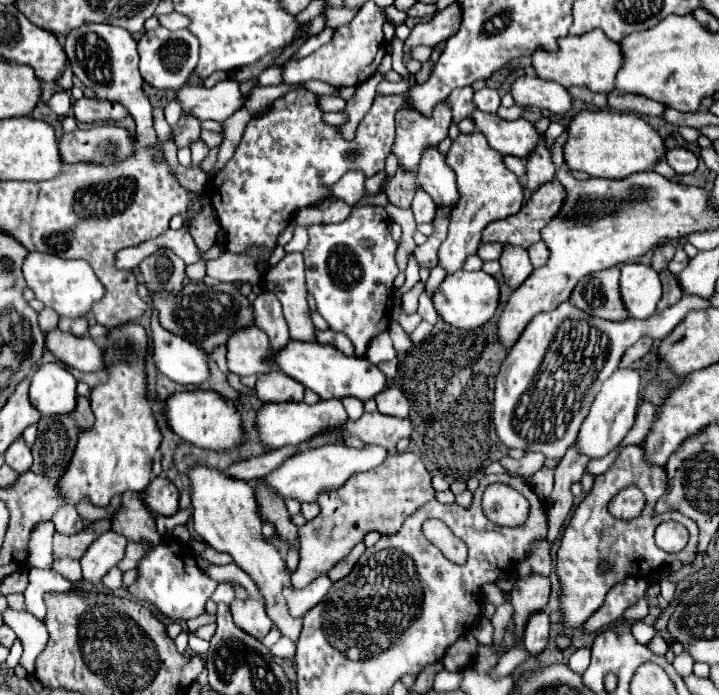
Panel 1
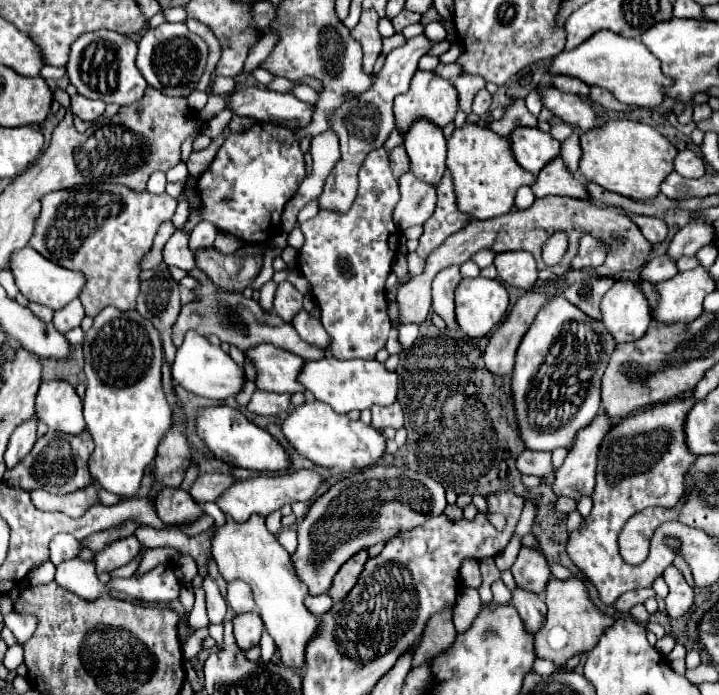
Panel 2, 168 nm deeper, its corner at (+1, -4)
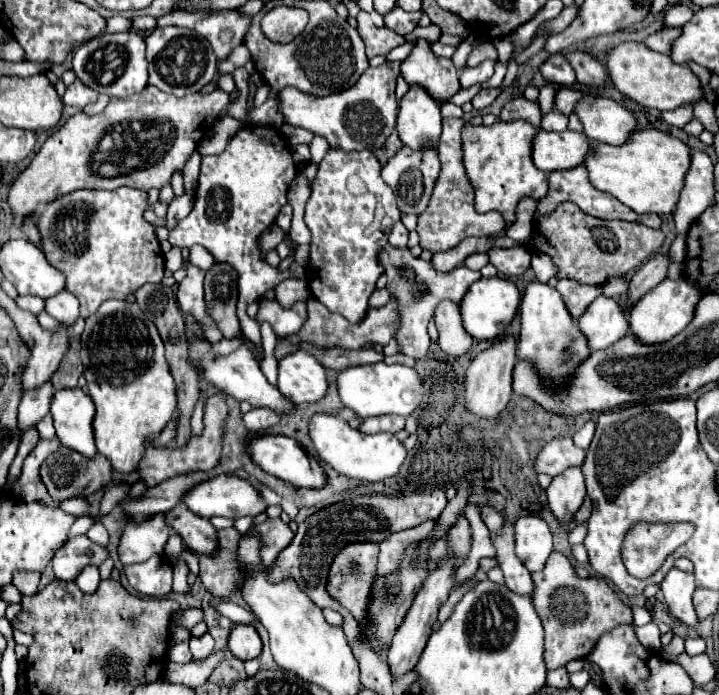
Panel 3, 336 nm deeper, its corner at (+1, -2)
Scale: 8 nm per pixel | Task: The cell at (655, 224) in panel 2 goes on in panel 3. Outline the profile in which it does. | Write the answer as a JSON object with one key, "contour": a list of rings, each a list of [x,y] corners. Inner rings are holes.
{"contour":[[[578,165],[576,169],[564,169],[564,171],[556,171],[556,173],[550,173],[548,175],[548,193],[544,195],[544,197],[540,197],[540,201],[538,201],[538,213],[534,215],[534,217],[538,217],[538,215],[546,215],[546,213],[552,213],[554,211],[554,207],[558,205],[558,203],[564,203],[564,201],[572,201],[572,203],[578,203],[578,207],[584,211],[584,213],[588,213],[588,215],[594,215],[594,217],[600,217],[600,219],[626,219],[626,221],[636,221],[636,223],[642,223],[642,225],[646,225],[646,227],[652,227],[652,229],[660,229],[662,227],[662,219],[656,215],[656,213],[642,213],[642,215],[638,215],[638,213],[632,213],[632,209],[628,209],[626,205],[620,205],[620,201],[616,201],[616,197],[612,197],[610,193],[604,193],[604,191],[598,191],[590,181],[588,181],[588,173],[586,173],[586,167],[584,165]]]}

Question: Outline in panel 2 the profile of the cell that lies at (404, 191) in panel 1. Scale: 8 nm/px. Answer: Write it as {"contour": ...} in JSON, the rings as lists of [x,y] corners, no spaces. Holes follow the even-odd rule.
{"contour":[[[402,145],[394,147],[394,149],[388,153],[388,157],[390,157],[390,169],[392,169],[392,173],[394,173],[396,179],[400,177],[400,173],[404,173],[404,171],[410,169],[410,167],[408,167],[408,155],[406,155],[406,151],[404,151]]]}

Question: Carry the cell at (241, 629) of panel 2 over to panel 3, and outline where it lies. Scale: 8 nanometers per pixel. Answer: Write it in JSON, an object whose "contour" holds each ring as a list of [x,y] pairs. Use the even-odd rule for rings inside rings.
{"contour":[[[234,625],[228,639],[228,649],[234,657],[246,661],[262,653],[262,641],[252,625]]]}

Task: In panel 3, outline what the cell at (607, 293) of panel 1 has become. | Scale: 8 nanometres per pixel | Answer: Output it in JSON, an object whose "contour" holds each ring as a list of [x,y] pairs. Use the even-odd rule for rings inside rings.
{"contour":[[[560,279],[556,289],[560,291],[572,317],[580,319],[580,315],[584,315],[584,309],[588,309],[588,305],[600,295],[602,285],[582,285],[572,279]]]}

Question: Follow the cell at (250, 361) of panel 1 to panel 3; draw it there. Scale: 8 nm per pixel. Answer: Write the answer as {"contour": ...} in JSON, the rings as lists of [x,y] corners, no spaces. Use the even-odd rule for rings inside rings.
{"contour":[[[296,351],[296,353],[292,353],[288,357],[282,357],[278,361],[278,389],[280,389],[280,393],[288,395],[290,401],[296,401],[296,405],[316,403],[318,399],[324,397],[324,393],[328,389],[326,369],[310,353]]]}

